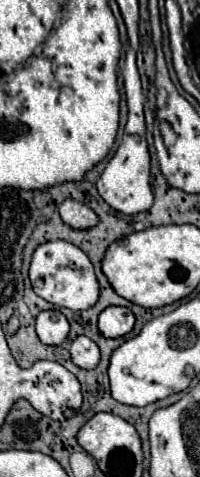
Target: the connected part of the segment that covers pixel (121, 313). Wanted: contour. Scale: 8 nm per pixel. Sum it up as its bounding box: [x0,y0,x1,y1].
[98,307,134,337]

